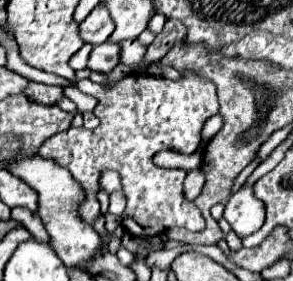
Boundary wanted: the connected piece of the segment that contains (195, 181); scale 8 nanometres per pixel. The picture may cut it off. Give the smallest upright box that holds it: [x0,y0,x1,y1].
[185,170,205,200]

